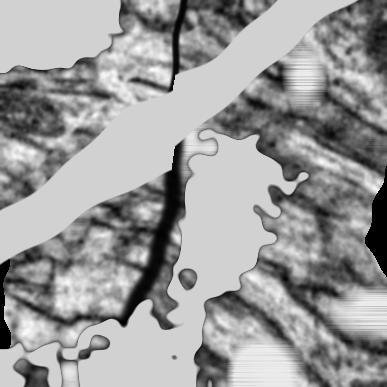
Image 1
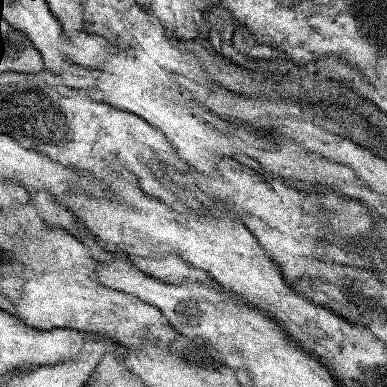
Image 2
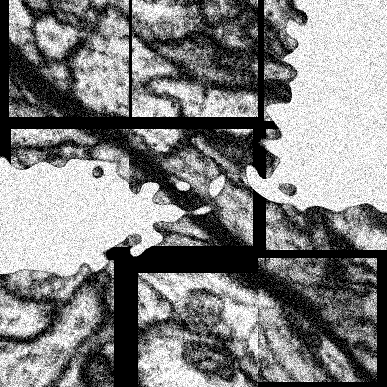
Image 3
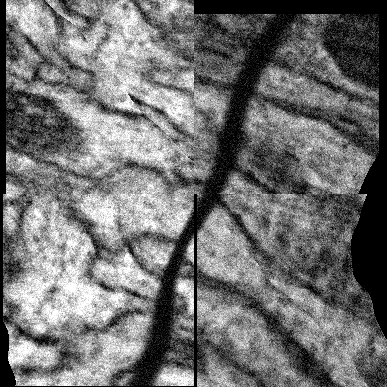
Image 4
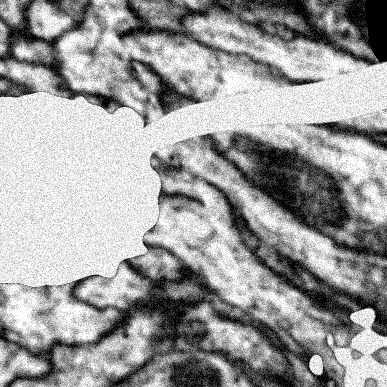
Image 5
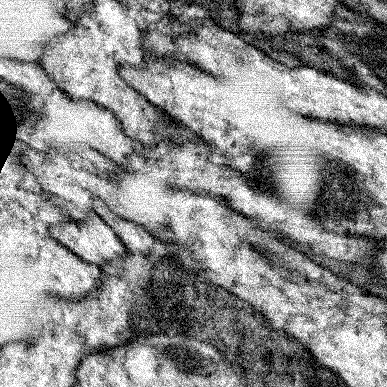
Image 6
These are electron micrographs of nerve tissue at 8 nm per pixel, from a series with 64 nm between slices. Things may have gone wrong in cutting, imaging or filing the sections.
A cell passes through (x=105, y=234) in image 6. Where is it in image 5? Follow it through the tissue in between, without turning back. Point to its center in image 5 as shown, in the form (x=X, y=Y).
(x=116, y=285)

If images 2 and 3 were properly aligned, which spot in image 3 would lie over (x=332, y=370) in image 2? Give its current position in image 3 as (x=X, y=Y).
(x=312, y=348)

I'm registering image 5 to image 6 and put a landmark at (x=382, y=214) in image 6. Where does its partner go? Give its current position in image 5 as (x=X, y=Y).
(x=370, y=229)

